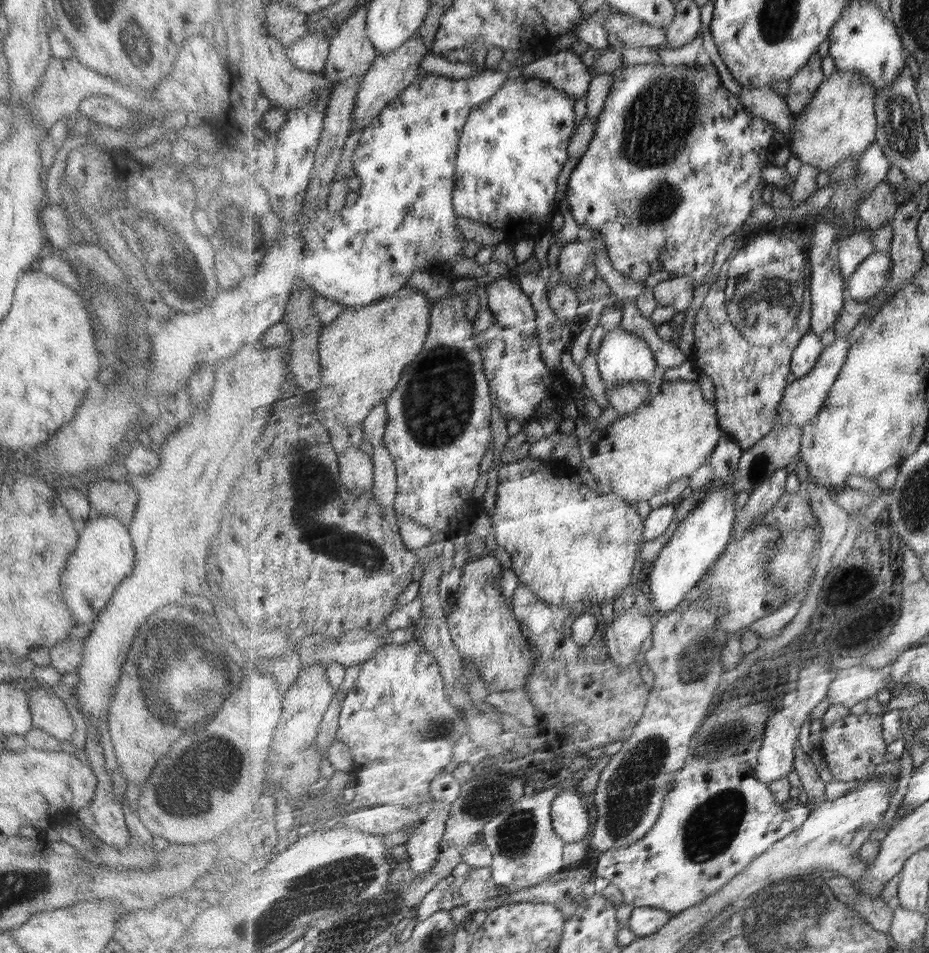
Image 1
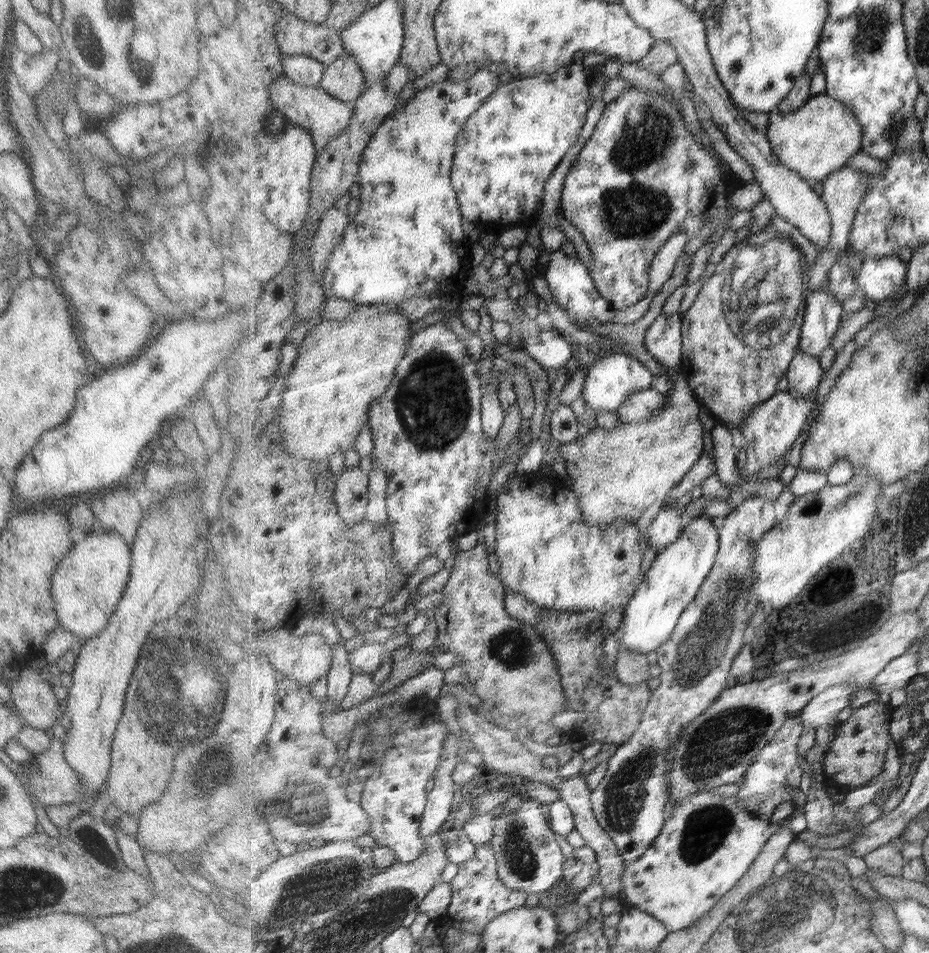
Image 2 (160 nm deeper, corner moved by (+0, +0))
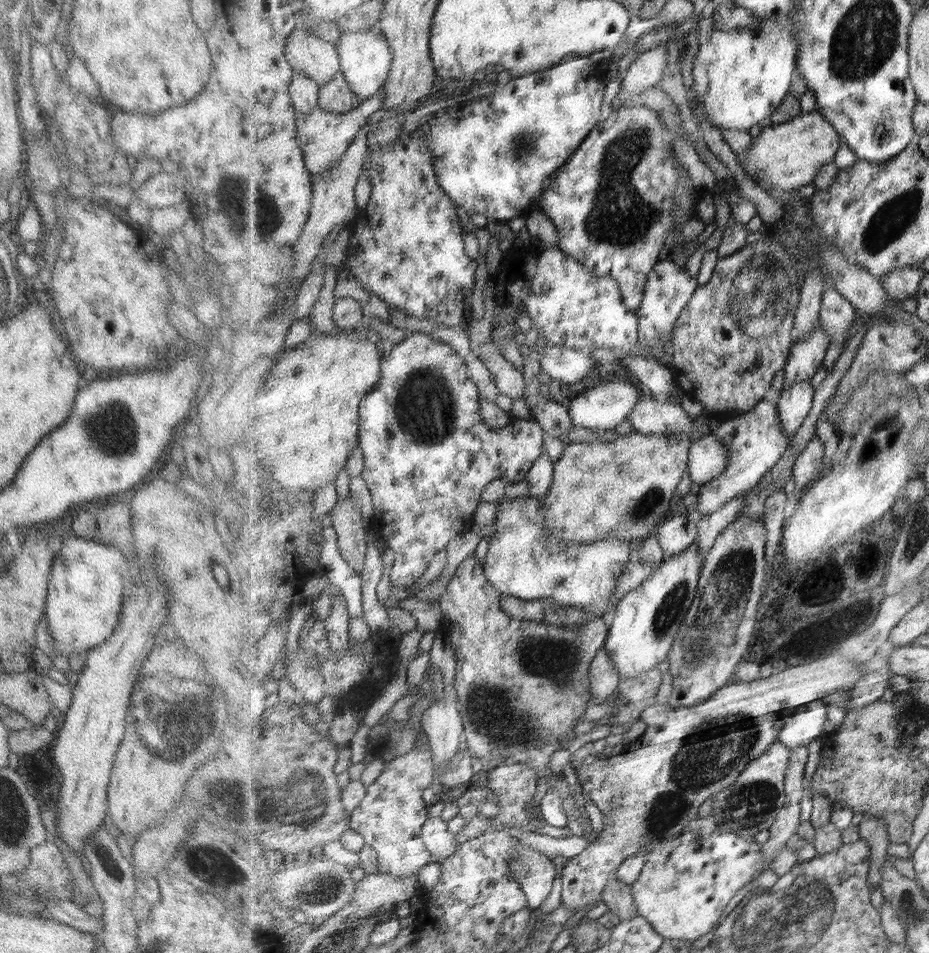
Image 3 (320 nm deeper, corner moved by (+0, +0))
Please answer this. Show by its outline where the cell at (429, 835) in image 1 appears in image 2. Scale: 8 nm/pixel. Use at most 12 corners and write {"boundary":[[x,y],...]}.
{"boundary":[[449,733],[421,820],[439,834],[455,806],[460,738]]}

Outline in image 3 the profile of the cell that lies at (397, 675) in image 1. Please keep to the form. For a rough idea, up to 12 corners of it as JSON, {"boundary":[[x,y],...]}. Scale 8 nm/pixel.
{"boundary":[[433,750],[385,761],[351,829],[379,855],[377,872],[410,876],[424,844]]}

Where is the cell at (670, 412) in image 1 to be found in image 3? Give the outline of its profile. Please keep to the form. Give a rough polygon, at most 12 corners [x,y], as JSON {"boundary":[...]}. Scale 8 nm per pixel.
{"boundary":[[693,438],[568,444],[540,497],[550,538],[643,541]]}

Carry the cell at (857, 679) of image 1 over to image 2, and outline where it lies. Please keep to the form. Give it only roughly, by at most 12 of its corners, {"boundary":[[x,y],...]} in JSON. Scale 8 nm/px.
{"boundary":[[832,686],[802,708],[802,725],[836,718],[858,686]]}

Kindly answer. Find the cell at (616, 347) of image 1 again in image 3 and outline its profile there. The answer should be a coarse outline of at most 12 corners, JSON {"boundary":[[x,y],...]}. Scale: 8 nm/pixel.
{"boundary":[[612,376],[571,402],[573,425],[615,431],[640,401]]}

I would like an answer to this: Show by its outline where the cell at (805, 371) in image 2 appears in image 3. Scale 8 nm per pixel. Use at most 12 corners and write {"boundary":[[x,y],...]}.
{"boundary":[[810,380],[776,396],[782,428],[791,438],[813,406]]}

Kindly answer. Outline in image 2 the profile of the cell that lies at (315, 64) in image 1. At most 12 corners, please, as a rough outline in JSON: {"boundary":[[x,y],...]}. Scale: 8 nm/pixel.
{"boundary":[[287,56],[287,77],[318,86],[326,66],[310,56]]}

